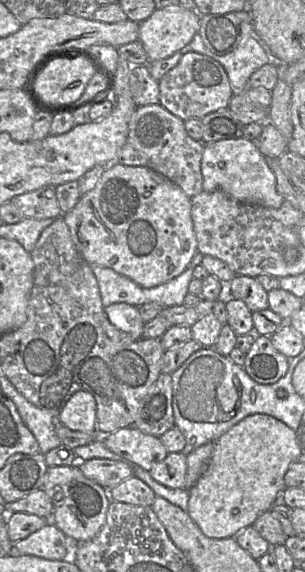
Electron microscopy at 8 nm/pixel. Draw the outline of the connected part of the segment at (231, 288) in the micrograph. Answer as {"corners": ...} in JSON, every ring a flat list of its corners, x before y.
{"corners":[[236,275,226,285,225,296,242,300,252,313,269,308,268,292,254,277]]}

